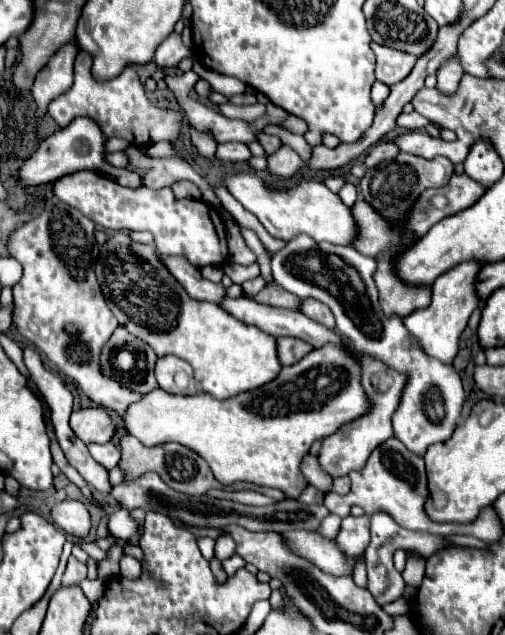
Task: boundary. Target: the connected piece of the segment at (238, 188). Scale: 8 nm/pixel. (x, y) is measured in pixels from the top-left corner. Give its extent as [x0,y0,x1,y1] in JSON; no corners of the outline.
[222,173,356,245]

